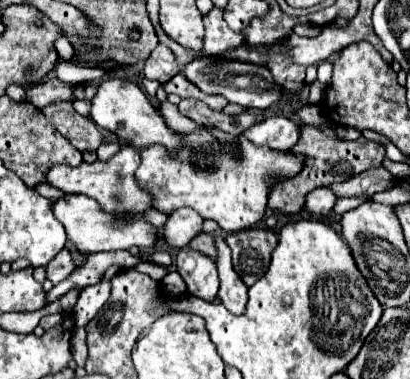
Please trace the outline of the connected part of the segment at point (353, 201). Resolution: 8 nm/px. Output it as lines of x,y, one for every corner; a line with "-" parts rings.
342,198
340,202
336,202
336,206
334,206
334,212
336,212
336,214
344,214
344,212
348,212
348,210
356,208
358,204
366,202
366,200
368,200
368,198

